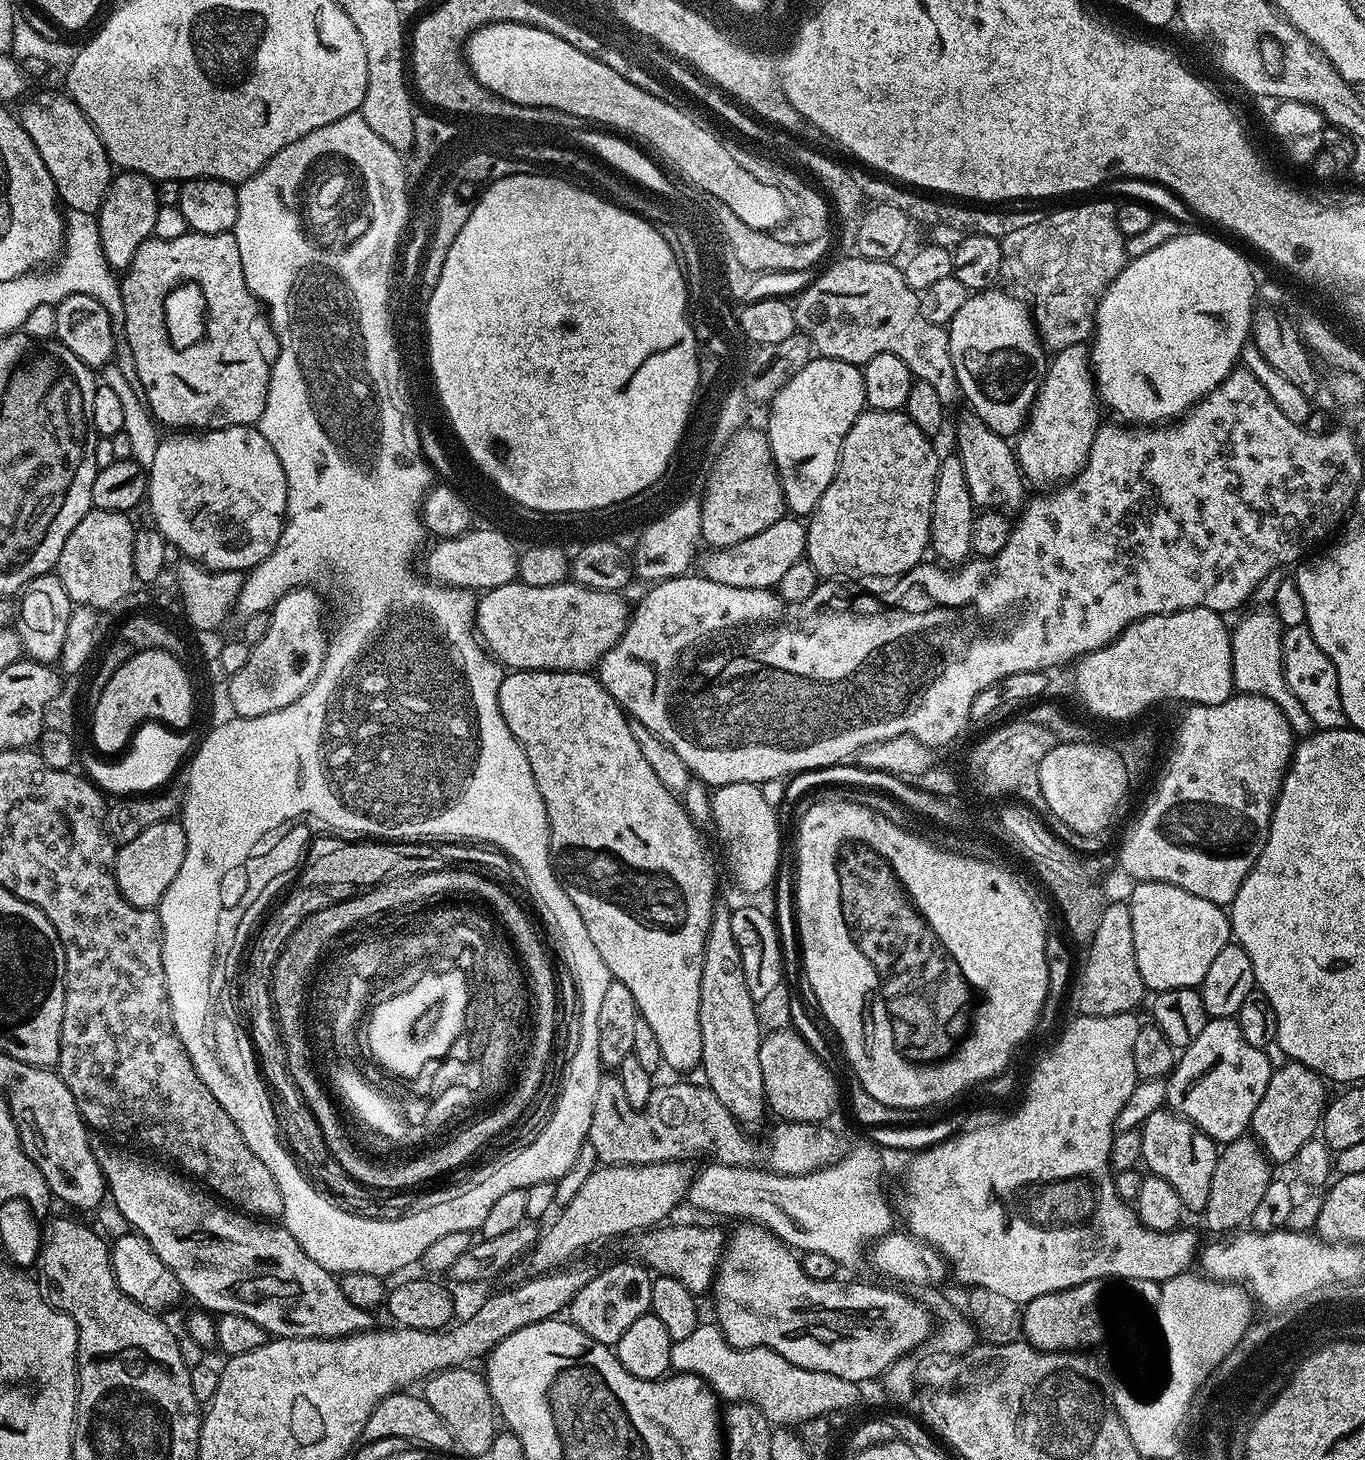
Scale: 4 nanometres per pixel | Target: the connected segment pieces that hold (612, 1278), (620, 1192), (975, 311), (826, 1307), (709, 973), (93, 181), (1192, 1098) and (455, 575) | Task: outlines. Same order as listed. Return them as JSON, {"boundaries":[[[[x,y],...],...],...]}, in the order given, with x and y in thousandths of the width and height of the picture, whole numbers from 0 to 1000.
{"boundaries":[[[[471,865],[448,866],[443,871],[437,871],[426,884],[419,890],[418,894],[418,906],[426,911],[432,916],[446,922],[451,922],[456,913],[464,907],[467,903],[475,901],[478,892],[476,884],[478,875]]],[[[497,795],[484,797],[437,799],[435,804],[429,807],[426,815],[423,815],[423,818],[421,818],[421,821],[410,828],[410,834],[396,843],[390,857],[383,861],[385,872],[395,874],[397,871],[404,871],[415,866],[424,855],[431,855],[448,847],[468,845],[486,839],[490,835],[489,833],[497,826],[498,822],[500,825],[504,818],[508,805],[508,801],[504,801],[504,799]]],[[[714,200],[699,216],[693,224],[696,234],[696,245],[699,248],[700,258],[703,262],[705,273],[709,274],[708,279],[725,292],[732,299],[741,300],[750,292],[753,286],[753,280],[755,279],[765,260],[765,254],[768,252],[768,245],[766,239],[762,235],[759,226],[759,220],[756,218],[754,209],[748,203],[738,200]]],[[[542,837],[532,849],[527,868],[525,870],[525,901],[530,915],[541,924],[566,923],[576,933],[590,938],[611,941],[632,949],[633,945],[647,943],[656,932],[664,929],[684,912],[684,902],[673,890],[656,885],[653,882],[644,882],[642,879],[615,879],[615,876],[599,878],[590,875],[584,858],[570,849],[564,841],[553,837]]],[[[530,618],[522,623],[522,631],[514,656],[514,675],[513,676],[513,705],[514,705],[515,739],[517,744],[535,760],[543,771],[554,770],[561,764],[561,754],[558,744],[557,721],[557,696],[554,694],[555,686],[547,675],[544,664],[544,653],[538,642],[537,624]]],[[[46,62],[44,63],[28,64],[15,77],[13,77],[13,82],[19,92],[22,92],[22,97],[28,100],[28,105],[31,105],[31,111],[34,111],[34,116],[37,116],[37,122],[40,122],[41,133],[44,135],[46,142],[53,145],[70,147],[73,146],[76,134],[79,132],[79,127],[82,125],[84,115],[62,76],[53,70],[52,66]]],[[[888,697],[881,708],[864,721],[862,731],[854,740],[854,756],[896,785],[916,773],[917,764],[925,755],[925,749],[927,749],[933,734],[926,718],[913,714],[905,698]]],[[[354,360],[351,364],[342,364],[329,370],[325,368],[319,371],[319,373],[314,378],[314,398],[344,404],[357,404],[368,400],[376,399],[379,397],[378,384],[379,376],[375,376],[372,368],[366,361]]]]}

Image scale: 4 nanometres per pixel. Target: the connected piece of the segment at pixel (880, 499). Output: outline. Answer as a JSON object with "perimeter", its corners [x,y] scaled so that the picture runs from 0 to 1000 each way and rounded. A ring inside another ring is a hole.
{"perimeter":[[[634,281],[630,286],[623,292],[620,300],[615,306],[615,315],[612,318],[612,324],[605,333],[605,338],[599,344],[596,349],[593,355],[591,357],[592,375],[590,383],[596,388],[599,395],[604,395],[621,395],[625,392],[627,395],[659,395],[662,395],[667,390],[672,388],[678,383],[677,377],[679,379],[681,375],[681,352],[684,347],[684,330],[687,327],[687,319],[690,314],[689,310],[686,310],[684,302],[667,287],[664,282],[653,282],[652,281],[643,281],[642,282]]]}

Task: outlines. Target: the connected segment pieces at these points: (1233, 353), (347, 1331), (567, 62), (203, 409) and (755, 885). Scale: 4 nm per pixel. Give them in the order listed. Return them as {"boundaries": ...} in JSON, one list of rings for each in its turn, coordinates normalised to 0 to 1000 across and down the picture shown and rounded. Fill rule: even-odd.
{"boundaries":[[[[870,159],[857,163],[857,166],[851,166],[842,174],[837,174],[837,177],[831,177],[824,181],[823,184],[812,194],[812,197],[803,208],[801,217],[801,232],[799,236],[799,249],[801,255],[801,265],[805,274],[810,280],[815,279],[829,292],[850,292],[853,289],[861,288],[871,282],[878,275],[886,267],[889,267],[903,255],[908,247],[908,240],[915,235],[917,226],[917,215],[921,210],[921,190],[917,190],[917,184],[914,178],[905,170],[902,170],[897,164],[891,162],[884,162],[882,159]]],[[[71,786],[70,790],[70,795],[76,805],[78,816],[81,824],[84,825],[91,833],[95,842],[98,842],[100,846],[112,854],[114,859],[116,859],[116,861],[119,862],[119,864],[127,871],[127,875],[130,875],[130,877],[133,878],[134,884],[138,888],[138,886],[141,887],[147,892],[144,894],[147,897],[155,900],[163,899],[177,900],[177,903],[183,903],[186,905],[189,905],[189,908],[192,908],[192,911],[195,911],[197,916],[199,916],[248,916],[248,915],[259,915],[261,912],[269,912],[273,909],[273,899],[259,895],[259,892],[256,892],[253,890],[253,886],[251,886],[248,876],[244,872],[240,871],[236,867],[233,867],[233,864],[230,864],[230,862],[227,862],[227,859],[224,859],[224,856],[221,856],[221,853],[218,853],[218,851],[212,845],[210,841],[204,838],[197,837],[196,835],[183,833],[169,826],[165,826],[158,818],[153,818],[149,813],[147,813],[147,814],[143,814],[141,812],[143,810],[140,808],[136,807],[131,802],[127,801],[119,797],[117,797],[118,798],[108,797],[107,795],[102,795],[100,792],[93,792],[91,789],[81,789],[79,786]]],[[[358,16],[344,25],[340,38],[349,55],[368,68],[385,73],[407,74],[416,79],[422,79],[427,84],[434,82],[434,86],[459,92],[459,74],[460,67],[464,64],[464,56],[456,53],[456,51],[447,48],[447,45],[438,42],[432,37],[418,32],[418,29],[400,21],[389,19],[388,16]]],[[[138,158],[133,163],[105,164],[95,182],[90,184],[88,201],[91,208],[90,232],[98,240],[98,258],[108,282],[118,291],[124,290],[126,295],[190,291],[192,281],[195,281],[199,253],[185,225],[189,206],[180,196],[170,159],[145,160]]],[[[533,536],[522,542],[522,566],[530,582],[536,603],[545,610],[558,610],[566,606],[570,597],[573,574],[568,553],[561,549],[559,540],[551,536]]]]}

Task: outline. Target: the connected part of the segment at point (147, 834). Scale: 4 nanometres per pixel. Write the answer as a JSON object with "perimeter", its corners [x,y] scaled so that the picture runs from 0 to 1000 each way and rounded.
{"perimeter":[[[131,561],[119,562],[113,563],[113,566],[107,566],[107,568],[101,571],[101,574],[89,578],[85,582],[85,604],[89,615],[92,615],[92,618],[102,622],[114,623],[117,618],[119,612],[122,612],[125,604],[127,604],[128,600],[130,599],[133,588],[136,588],[136,568]]]}

